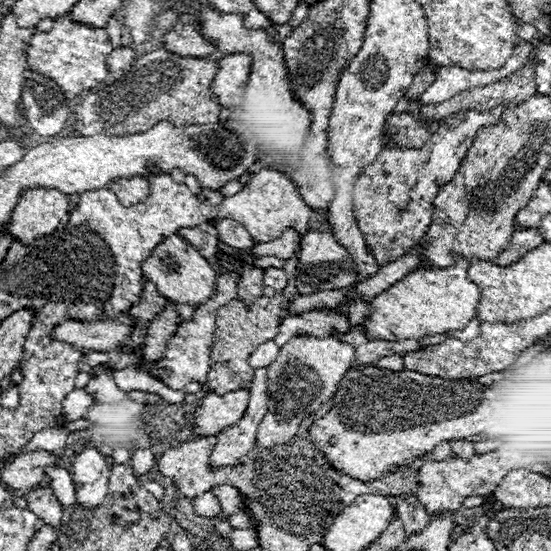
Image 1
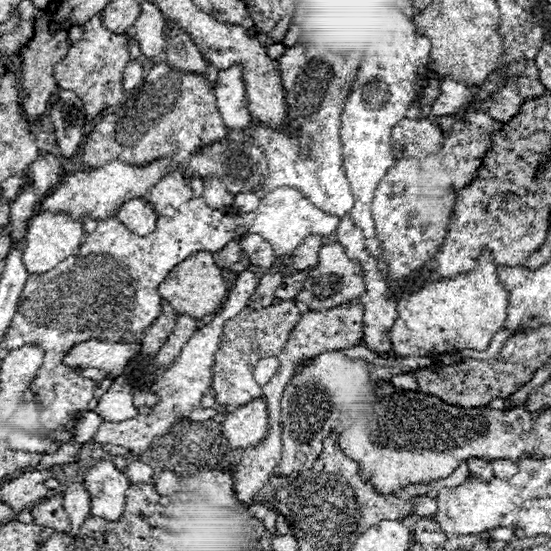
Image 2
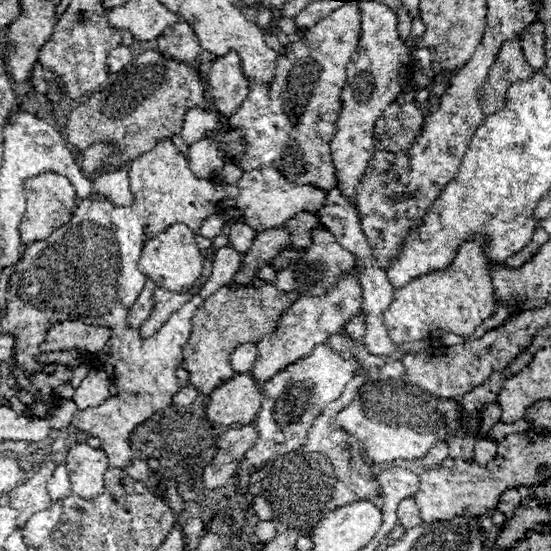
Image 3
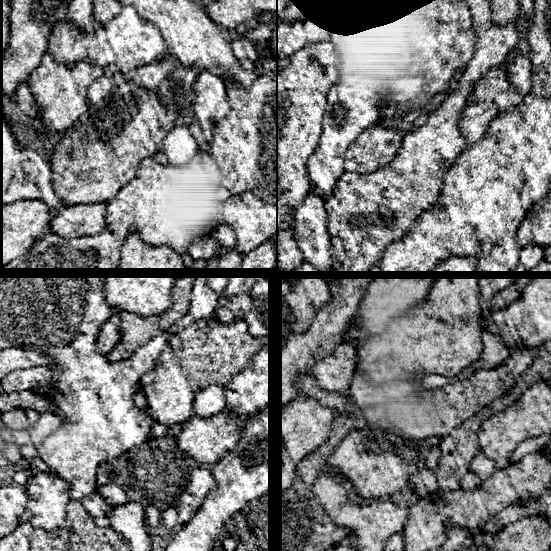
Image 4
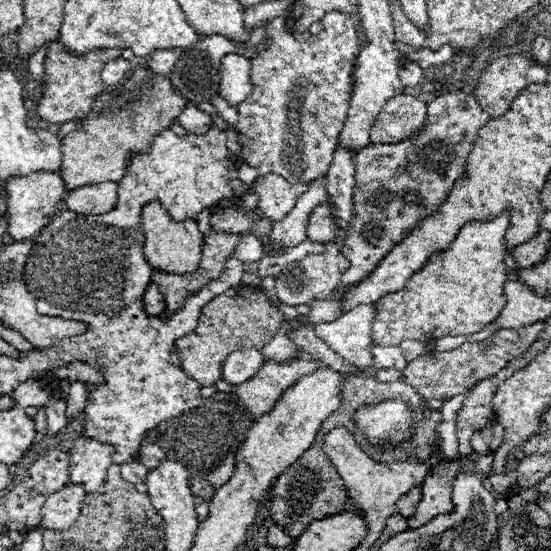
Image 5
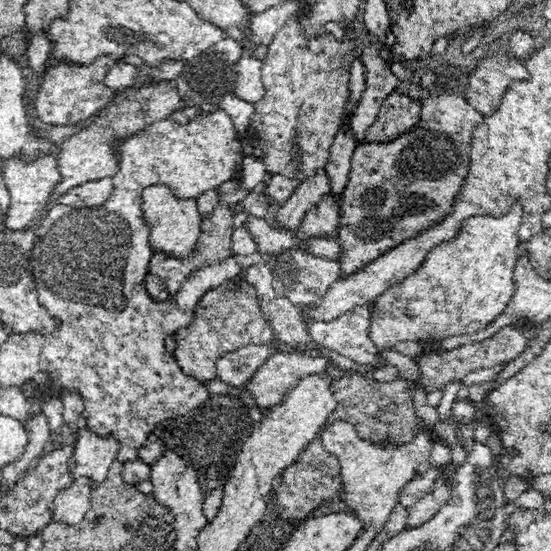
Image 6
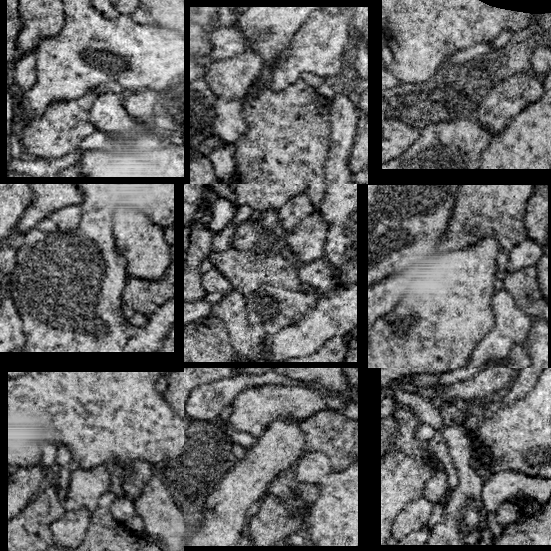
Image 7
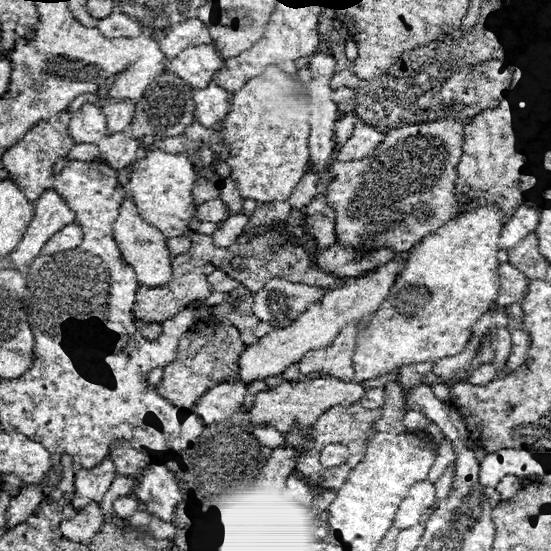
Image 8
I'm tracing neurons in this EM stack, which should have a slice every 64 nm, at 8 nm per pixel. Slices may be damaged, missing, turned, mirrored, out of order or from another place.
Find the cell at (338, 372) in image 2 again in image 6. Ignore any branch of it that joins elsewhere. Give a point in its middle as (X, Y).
(274, 444)

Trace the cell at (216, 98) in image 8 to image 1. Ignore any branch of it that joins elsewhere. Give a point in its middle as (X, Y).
(229, 83)

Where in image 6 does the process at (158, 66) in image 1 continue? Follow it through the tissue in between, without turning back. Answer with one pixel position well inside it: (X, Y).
(89, 155)

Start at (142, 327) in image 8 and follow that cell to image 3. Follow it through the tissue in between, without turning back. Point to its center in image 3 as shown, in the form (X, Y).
(141, 311)

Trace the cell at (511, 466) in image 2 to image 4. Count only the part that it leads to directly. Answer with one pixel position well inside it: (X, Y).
(471, 482)

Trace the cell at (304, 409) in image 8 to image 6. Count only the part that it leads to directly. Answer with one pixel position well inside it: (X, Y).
(281, 373)

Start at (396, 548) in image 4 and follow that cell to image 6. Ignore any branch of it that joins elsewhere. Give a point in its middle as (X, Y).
(419, 488)

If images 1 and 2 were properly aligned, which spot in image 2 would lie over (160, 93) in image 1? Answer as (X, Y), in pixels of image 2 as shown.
(170, 107)

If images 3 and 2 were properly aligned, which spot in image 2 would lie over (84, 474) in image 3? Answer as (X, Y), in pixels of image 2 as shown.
(105, 490)

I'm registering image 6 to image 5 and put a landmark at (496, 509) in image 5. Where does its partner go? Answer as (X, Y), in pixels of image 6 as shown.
(504, 504)

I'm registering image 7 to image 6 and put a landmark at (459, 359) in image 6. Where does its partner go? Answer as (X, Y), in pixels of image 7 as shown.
(455, 390)

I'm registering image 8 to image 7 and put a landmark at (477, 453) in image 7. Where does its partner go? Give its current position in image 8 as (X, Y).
(474, 435)

